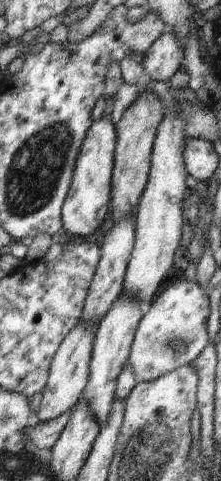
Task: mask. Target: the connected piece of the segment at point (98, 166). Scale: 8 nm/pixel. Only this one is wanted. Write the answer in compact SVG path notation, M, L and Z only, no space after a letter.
M109 117L93 121L76 159L73 177L62 207L62 224L71 235L92 235L99 230L106 213L110 212L110 191L116 129Z

